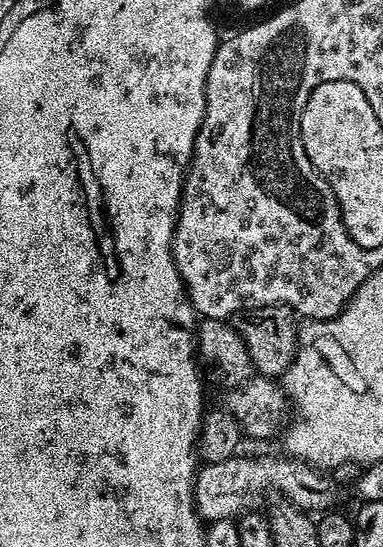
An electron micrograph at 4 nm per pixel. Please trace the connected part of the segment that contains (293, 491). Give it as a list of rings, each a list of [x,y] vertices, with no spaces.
[[[271,454],[265,455],[264,458],[236,456],[224,462],[208,462],[200,465],[195,476],[195,509],[198,510],[200,518],[211,524],[223,519],[238,519],[248,512],[258,511],[267,494],[280,494],[283,497],[280,499],[299,507],[304,512],[330,511],[334,507],[331,505],[335,502],[336,483],[324,471],[311,466],[308,462],[300,462],[298,458],[290,456],[282,457],[274,458]]]

